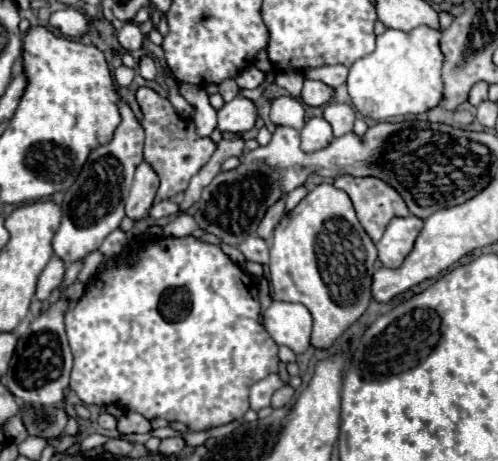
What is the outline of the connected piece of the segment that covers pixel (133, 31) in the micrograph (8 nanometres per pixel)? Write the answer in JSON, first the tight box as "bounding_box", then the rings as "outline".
{"bounding_box":[118,22,144,52],"outline":[[[126,22],[124,28],[118,32],[118,40],[126,52],[134,52],[134,50],[142,48],[144,34],[140,32],[140,28],[134,22]]]}

